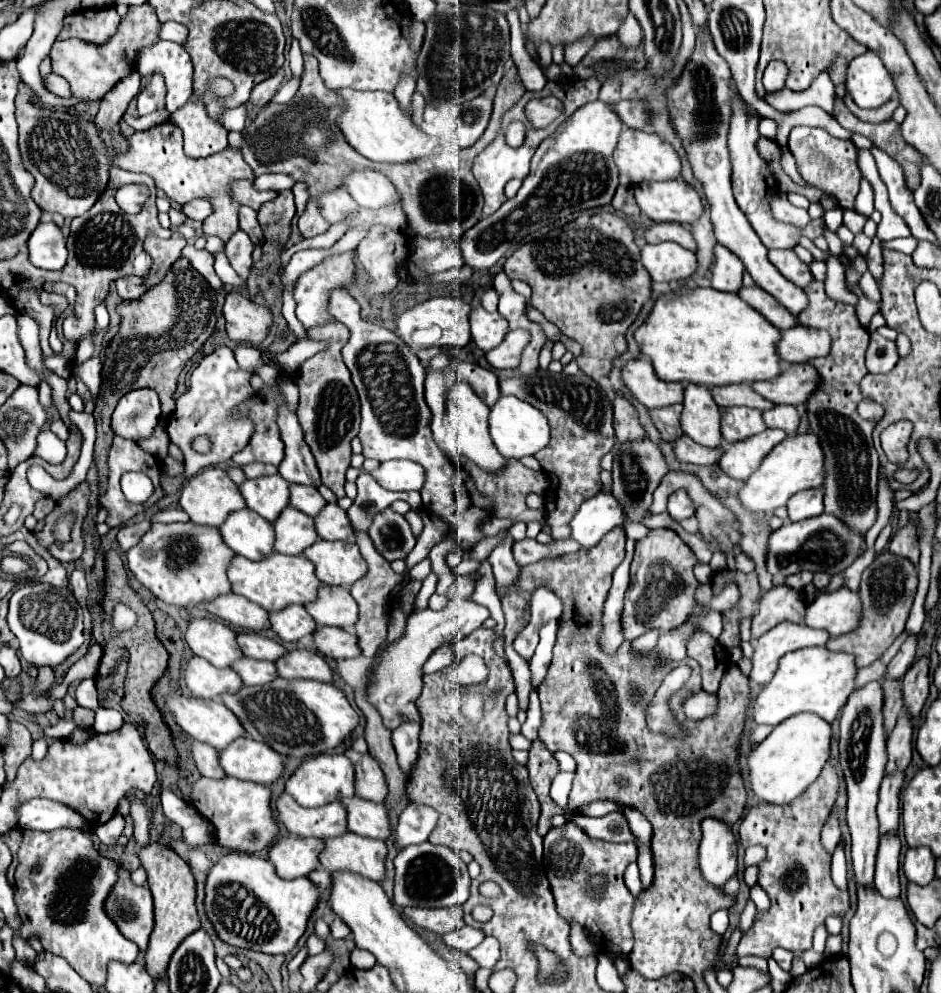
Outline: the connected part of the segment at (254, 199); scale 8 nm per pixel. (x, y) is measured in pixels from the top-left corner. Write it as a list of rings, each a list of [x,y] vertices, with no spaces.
[[[243,179],[243,181],[233,181],[233,183],[231,183],[231,193],[233,193],[233,197],[235,197],[237,203],[249,205],[249,207],[255,209],[255,211],[259,211],[259,207],[261,207],[263,203],[267,203],[267,199],[269,199],[269,193],[267,193],[267,191],[255,189],[253,183],[247,181],[247,179]]]

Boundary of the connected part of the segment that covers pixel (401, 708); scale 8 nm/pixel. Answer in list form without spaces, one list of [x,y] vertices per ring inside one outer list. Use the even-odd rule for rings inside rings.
[[[467,601],[465,605],[449,605],[443,611],[421,609],[421,611],[415,611],[409,617],[405,635],[399,641],[387,645],[377,655],[373,675],[371,675],[371,681],[369,681],[367,699],[369,699],[369,703],[373,703],[377,707],[377,711],[383,717],[383,723],[389,729],[397,729],[401,725],[401,721],[403,723],[405,721],[415,721],[415,723],[421,721],[415,701],[421,695],[421,687],[423,687],[421,667],[427,661],[427,657],[437,647],[451,643],[453,637],[457,637],[459,633],[469,635],[475,629],[479,629],[487,617],[489,617],[489,609],[483,607],[483,605],[475,605],[471,601]]]

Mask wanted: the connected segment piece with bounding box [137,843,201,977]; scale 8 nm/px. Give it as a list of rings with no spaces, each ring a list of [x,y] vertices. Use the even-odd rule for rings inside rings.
[[[147,843],[139,849],[141,865],[147,871],[147,883],[153,893],[153,905],[155,905],[155,929],[149,939],[149,947],[145,953],[147,971],[151,977],[165,977],[165,965],[169,963],[169,957],[173,955],[173,949],[193,931],[197,931],[199,915],[195,909],[195,877],[189,869],[189,865],[167,845],[167,843]]]

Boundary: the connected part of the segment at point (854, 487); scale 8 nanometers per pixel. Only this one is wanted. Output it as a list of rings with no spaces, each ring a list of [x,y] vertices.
[[[813,281],[809,287],[805,287],[805,293],[809,297],[809,307],[799,313],[797,319],[801,321],[801,325],[825,329],[833,339],[829,357],[809,361],[821,373],[823,383],[821,389],[807,403],[811,431],[819,435],[821,447],[825,451],[825,511],[845,521],[851,529],[865,533],[875,523],[877,515],[875,495],[879,469],[877,451],[871,439],[871,431],[875,425],[861,419],[857,413],[857,403],[863,399],[859,391],[859,381],[867,375],[865,349],[869,345],[869,333],[859,325],[855,307],[829,299],[821,281]]]

